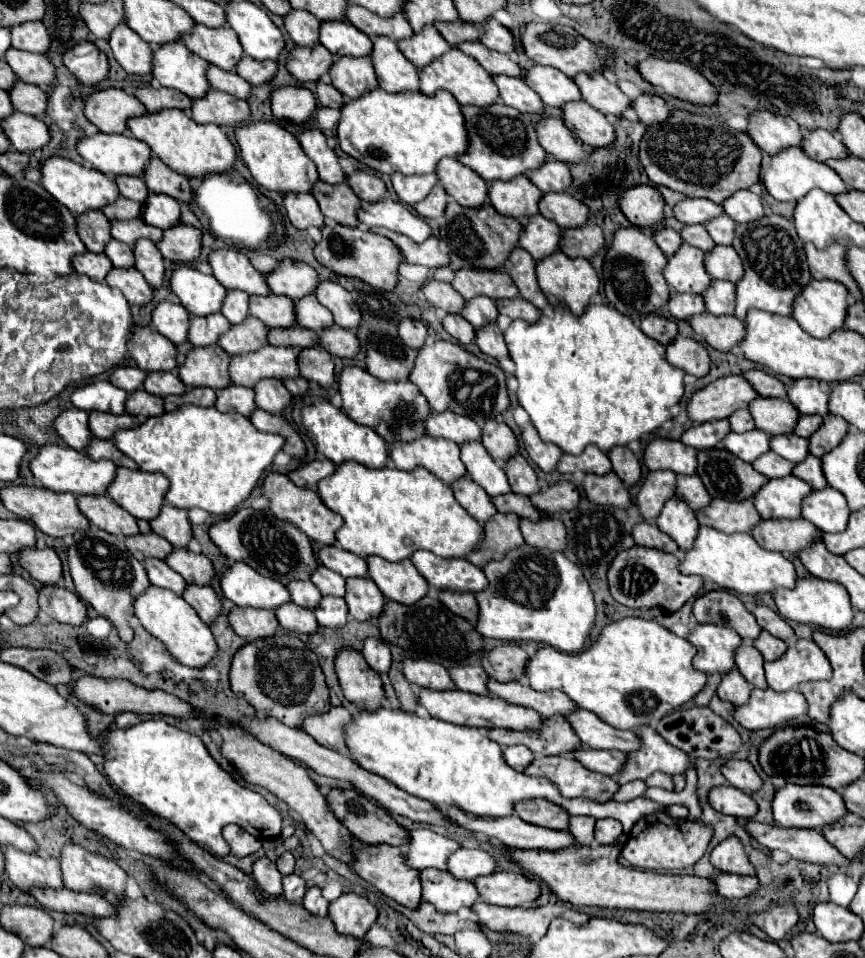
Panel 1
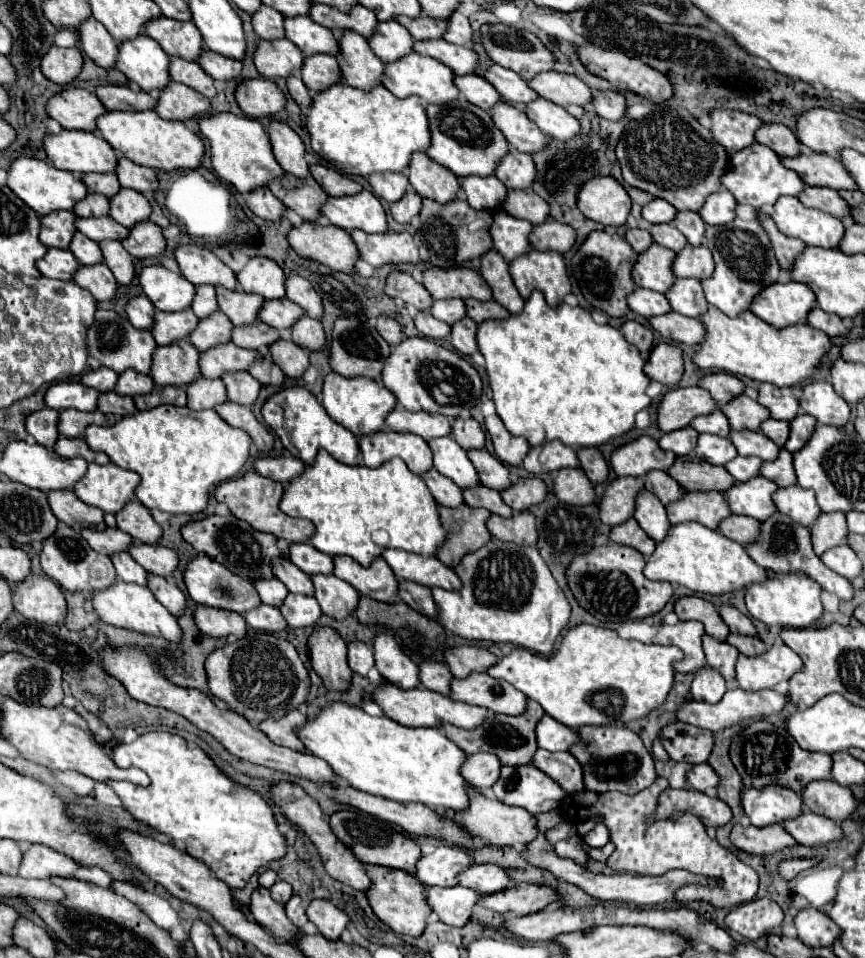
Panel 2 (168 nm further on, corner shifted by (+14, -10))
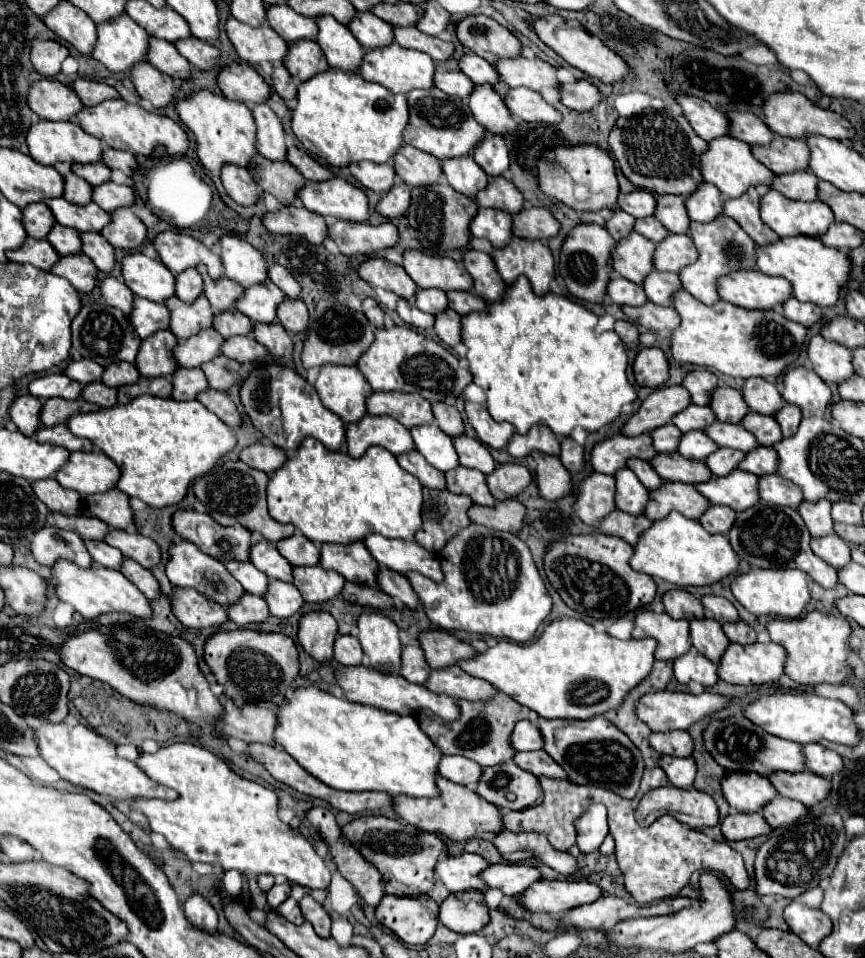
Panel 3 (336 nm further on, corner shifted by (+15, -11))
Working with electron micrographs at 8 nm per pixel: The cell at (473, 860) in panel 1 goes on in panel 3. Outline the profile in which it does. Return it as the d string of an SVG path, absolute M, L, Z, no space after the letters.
M501 863L489 865L481 873L481 879L489 887L501 889L505 895L521 895L533 881L541 879L541 871L525 863Z

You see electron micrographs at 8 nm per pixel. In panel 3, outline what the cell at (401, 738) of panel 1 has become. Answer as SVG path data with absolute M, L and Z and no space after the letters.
M297 687L293 697L277 705L277 725L275 725L275 745L289 753L305 771L321 779L321 783L341 789L341 791L385 791L389 795L409 795L409 797L437 797L439 789L435 785L435 773L441 753L431 743L431 739L421 731L419 723L411 715L399 715L385 709L357 705L317 687Z

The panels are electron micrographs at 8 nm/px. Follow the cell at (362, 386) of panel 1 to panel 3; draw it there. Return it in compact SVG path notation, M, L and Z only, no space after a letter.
M355 365L321 367L315 389L321 403L341 417L343 423L355 423L367 413L365 399L373 391Z

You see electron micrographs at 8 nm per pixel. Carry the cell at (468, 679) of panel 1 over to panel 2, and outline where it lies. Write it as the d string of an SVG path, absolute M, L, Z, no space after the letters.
M424 662L420 664L420 680L424 684L424 688L450 696L450 682L452 682L452 674L448 670L448 666L438 664L438 662Z

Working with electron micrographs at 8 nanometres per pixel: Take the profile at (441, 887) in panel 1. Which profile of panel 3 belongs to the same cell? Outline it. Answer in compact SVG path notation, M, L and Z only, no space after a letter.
M481 891L451 893L441 903L439 921L455 933L477 933L489 923L489 907L483 901Z

